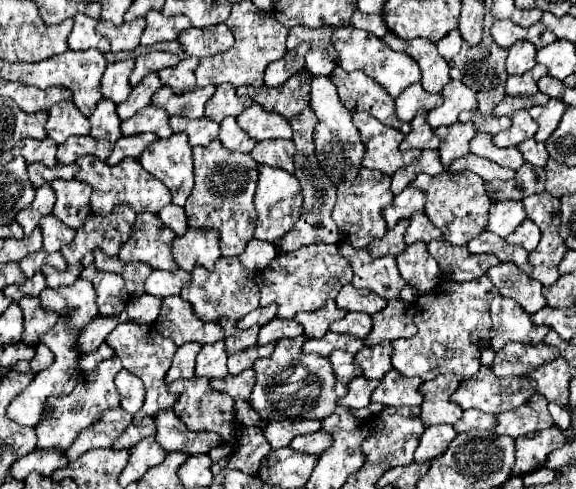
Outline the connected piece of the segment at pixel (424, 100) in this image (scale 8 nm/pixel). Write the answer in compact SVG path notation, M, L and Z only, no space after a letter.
M421 83L411 85L411 87L407 87L407 89L395 99L397 117L399 117L401 121L411 121L419 109L431 111L431 109L435 109L441 101L443 101L443 95L441 95L441 93L437 93L437 95L427 93L427 91L421 87Z

